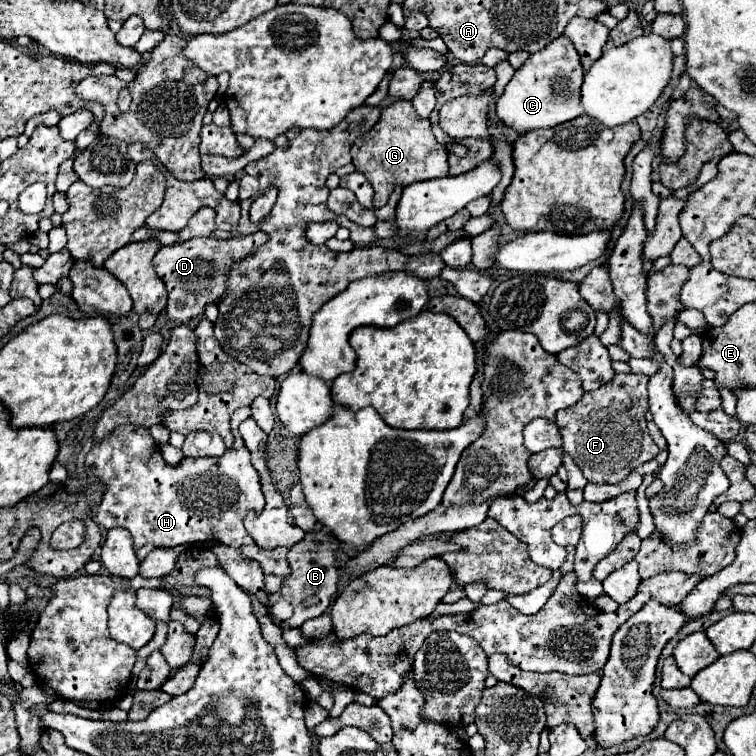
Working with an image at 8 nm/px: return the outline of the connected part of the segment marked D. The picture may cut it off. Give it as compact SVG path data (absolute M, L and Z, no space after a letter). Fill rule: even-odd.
M256 232L252 236L238 236L230 240L220 238L192 238L182 244L162 246L160 252L154 256L154 268L156 274L164 280L168 290L168 318L186 324L200 316L208 304L220 302L220 296L224 294L224 286L228 284L228 270L230 266L248 256L256 246L266 242L264 232Z

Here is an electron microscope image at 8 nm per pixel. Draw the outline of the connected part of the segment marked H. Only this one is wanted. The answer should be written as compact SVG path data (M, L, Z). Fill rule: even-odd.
M240 408L232 414L232 432L236 438L234 450L218 458L186 457L178 466L170 466L162 460L162 452L152 440L148 428L124 424L112 430L108 438L92 446L84 462L88 478L100 478L108 486L104 500L98 508L96 522L106 530L126 528L132 534L136 550L144 544L176 546L206 542L208 536L218 536L218 542L240 550L250 560L256 560L262 566L264 574L274 574L282 580L288 578L288 548L264 550L248 536L244 528L244 518L248 512L260 514L264 510L260 476L254 470L250 462L250 452L238 434L238 424L248 416L250 408ZM204 474L224 476L232 482L198 482Z

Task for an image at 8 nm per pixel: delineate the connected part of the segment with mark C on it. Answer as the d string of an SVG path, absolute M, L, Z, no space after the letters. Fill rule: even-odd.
M560 36L556 38L556 42L550 42L544 50L532 54L524 62L524 66L516 70L504 94L496 102L496 114L506 126L516 130L518 134L538 128L552 128L562 122L574 120L576 116L584 114L584 108L580 104L582 80L584 68L580 66L580 58L576 58L572 42Z

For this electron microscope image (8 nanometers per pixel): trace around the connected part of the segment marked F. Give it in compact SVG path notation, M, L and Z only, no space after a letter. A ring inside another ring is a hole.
M616 374L608 386L586 392L576 406L560 410L556 424L564 440L562 450L572 456L588 482L616 484L624 480L636 466L654 460L660 448L646 430L644 414L648 412L648 376L644 374Z

